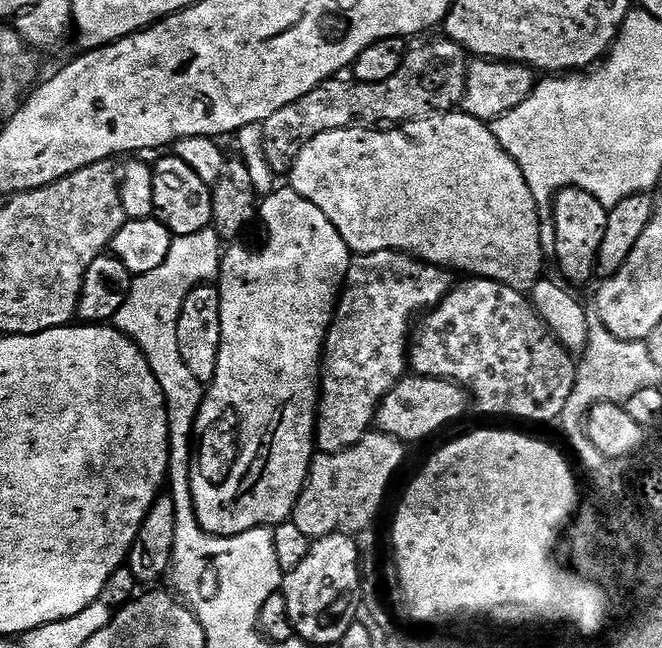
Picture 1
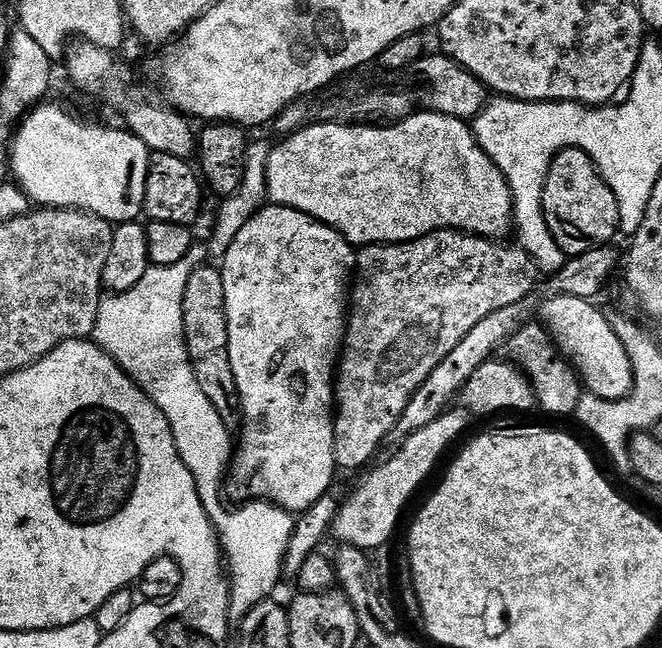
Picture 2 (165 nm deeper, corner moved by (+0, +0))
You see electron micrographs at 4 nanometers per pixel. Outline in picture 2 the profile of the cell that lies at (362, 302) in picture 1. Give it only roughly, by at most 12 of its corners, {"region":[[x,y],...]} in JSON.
{"region":[[519,246],[359,249],[334,458],[359,473],[438,362],[525,303]]}

